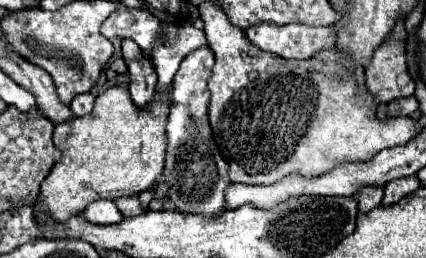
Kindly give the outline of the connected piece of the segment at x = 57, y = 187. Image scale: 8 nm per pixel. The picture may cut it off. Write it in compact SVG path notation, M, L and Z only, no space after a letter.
M116 84L112 88L108 88L106 92L102 92L100 96L96 96L96 102L94 102L94 110L88 114L88 116L82 116L82 118L68 118L66 122L60 122L54 130L54 146L62 152L62 158L60 162L54 164L52 172L48 174L48 178L44 180L42 188L40 188L40 202L36 204L36 212L40 216L40 220L44 218L52 218L56 222L66 222L68 218L76 216L82 212L82 208L86 208L90 202L94 200L100 200L100 198L106 198L106 200L114 200L114 198L120 198L120 196L134 196L134 194L140 194L144 190L150 190L154 186L154 182L158 180L158 176L162 174L164 170L164 154L166 154L166 144L168 144L168 136L166 136L166 122L168 122L168 92L170 92L172 86L168 86L164 92L156 94L154 100L146 106L146 108L138 108L132 98L130 98L130 92L128 92L128 84Z

